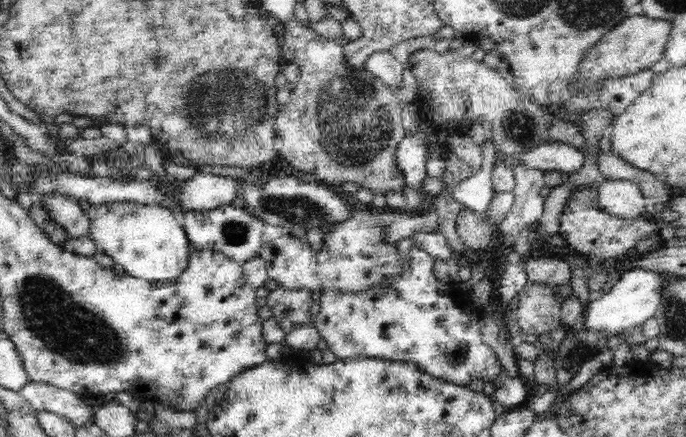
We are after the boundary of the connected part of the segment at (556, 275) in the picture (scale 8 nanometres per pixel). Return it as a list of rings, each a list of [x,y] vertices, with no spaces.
[[[527,257],[524,262],[524,269],[528,274],[528,280],[548,286],[564,286],[564,284],[570,283],[570,278],[572,278],[570,262],[556,257],[538,257],[535,259]]]

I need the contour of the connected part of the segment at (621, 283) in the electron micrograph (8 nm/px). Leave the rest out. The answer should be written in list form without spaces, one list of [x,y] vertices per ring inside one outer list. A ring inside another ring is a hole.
[[[629,269],[622,273],[610,292],[602,295],[602,298],[593,300],[588,304],[588,316],[586,316],[586,332],[598,330],[600,334],[606,332],[608,338],[620,334],[626,328],[634,328],[644,324],[645,320],[654,317],[662,300],[662,290],[666,284],[664,273],[644,269]]]

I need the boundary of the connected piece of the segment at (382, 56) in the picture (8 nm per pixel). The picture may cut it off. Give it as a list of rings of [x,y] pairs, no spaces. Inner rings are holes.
[[[390,51],[375,52],[365,62],[365,66],[372,76],[382,80],[394,93],[402,87],[403,66]]]

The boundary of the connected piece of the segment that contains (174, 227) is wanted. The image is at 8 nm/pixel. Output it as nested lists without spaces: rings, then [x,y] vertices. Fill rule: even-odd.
[[[114,202],[92,204],[88,210],[92,240],[98,251],[113,258],[120,273],[156,283],[179,278],[188,266],[191,244],[172,210],[157,204]]]

